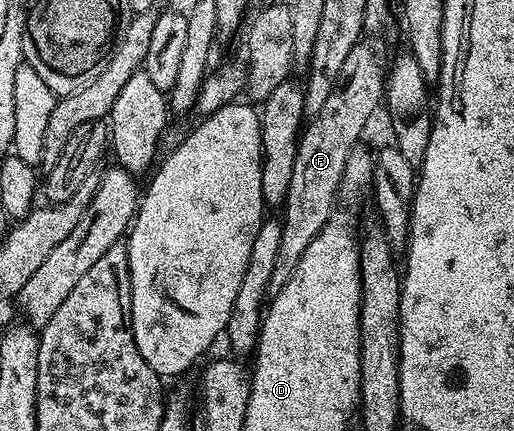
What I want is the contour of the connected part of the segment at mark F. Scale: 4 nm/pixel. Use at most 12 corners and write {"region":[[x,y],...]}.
{"region":[[360,40],[305,123],[268,290],[335,217],[348,156],[384,102]]}

